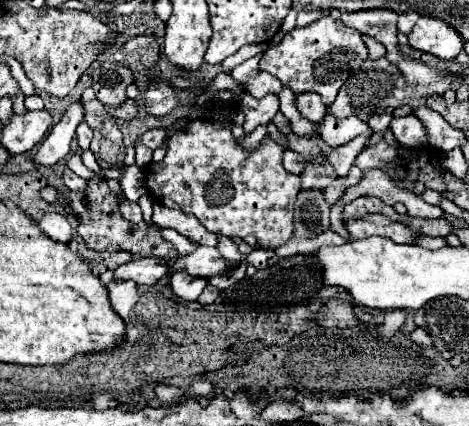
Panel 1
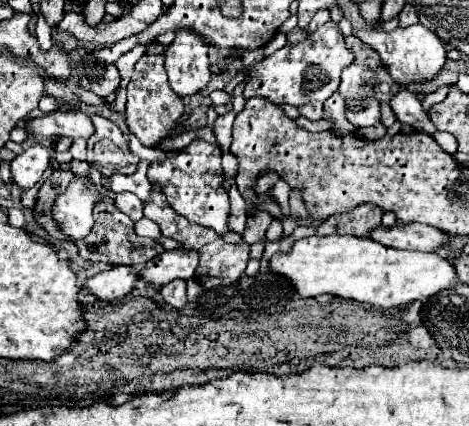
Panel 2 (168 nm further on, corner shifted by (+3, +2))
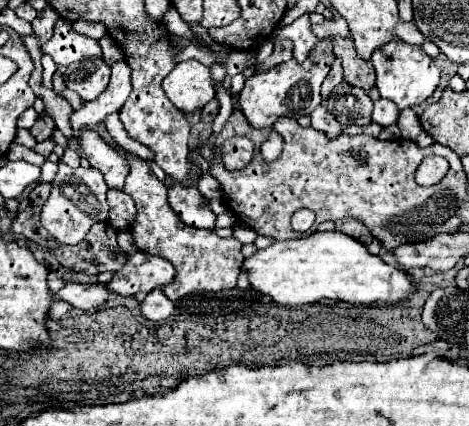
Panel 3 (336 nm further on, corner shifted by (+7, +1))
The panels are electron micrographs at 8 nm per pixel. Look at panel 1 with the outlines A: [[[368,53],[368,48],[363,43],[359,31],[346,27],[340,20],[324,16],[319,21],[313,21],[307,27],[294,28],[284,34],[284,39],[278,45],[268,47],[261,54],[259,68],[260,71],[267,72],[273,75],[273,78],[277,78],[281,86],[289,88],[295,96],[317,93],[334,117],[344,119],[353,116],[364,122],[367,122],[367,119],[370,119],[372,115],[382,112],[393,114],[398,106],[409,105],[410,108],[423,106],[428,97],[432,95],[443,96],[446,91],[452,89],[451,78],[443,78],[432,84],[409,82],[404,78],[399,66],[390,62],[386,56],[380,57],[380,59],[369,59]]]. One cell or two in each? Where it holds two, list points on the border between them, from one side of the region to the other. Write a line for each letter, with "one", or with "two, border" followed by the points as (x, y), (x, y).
A: two, border (368, 59), (366, 58), (346, 79), (329, 106)

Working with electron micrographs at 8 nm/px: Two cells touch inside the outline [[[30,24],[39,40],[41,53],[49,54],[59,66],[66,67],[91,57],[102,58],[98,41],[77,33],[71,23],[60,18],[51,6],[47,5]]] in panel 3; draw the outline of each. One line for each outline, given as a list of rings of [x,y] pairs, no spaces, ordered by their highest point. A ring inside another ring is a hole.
[[[47,5],[47,8],[43,12],[39,12],[37,17],[30,23],[34,36],[39,40],[39,49],[42,49],[42,45],[51,39],[54,26],[59,18],[59,14]]]
[[[64,18],[57,20],[52,37],[42,45],[41,53],[49,54],[55,64],[65,67],[91,57],[102,58],[98,41],[77,33]]]

